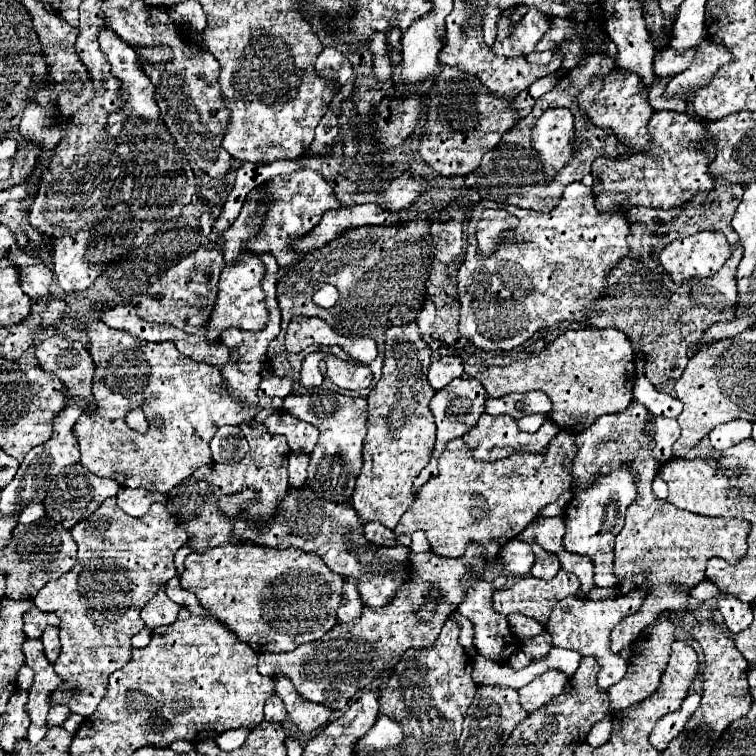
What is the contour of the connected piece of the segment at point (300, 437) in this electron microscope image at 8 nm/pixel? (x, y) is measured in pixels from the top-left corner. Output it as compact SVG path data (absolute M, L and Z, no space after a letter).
M277 410L277 412L269 414L265 420L265 428L267 428L267 432L285 436L291 452L311 454L319 440L319 428L313 428L313 424L295 418L285 410Z

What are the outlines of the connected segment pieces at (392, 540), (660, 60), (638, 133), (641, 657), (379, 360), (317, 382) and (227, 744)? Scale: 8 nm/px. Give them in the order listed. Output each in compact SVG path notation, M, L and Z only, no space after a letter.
M367 522L363 532L365 538L375 546L397 546L397 544L407 546L407 536L397 536L393 530L383 528L383 524L379 522Z
M673 46L661 48L661 50L655 54L653 70L655 70L655 74L661 76L661 78L675 76L675 74L687 70L687 68L695 62L695 52L697 52L697 48L689 48L689 50L685 50L685 52L675 50Z
M615 70L603 80L593 80L593 84L587 86L585 92L581 92L579 106L595 126L611 128L615 136L619 136L639 152L649 150L651 142L647 134L647 120L651 118L653 108L647 102L647 88L641 84L641 80L635 74Z
M657 622L653 628L653 634L649 636L639 636L633 642L633 658L627 666L627 674L623 676L623 680L619 680L617 684L613 684L609 688L609 700L611 700L611 712L629 708L633 704L641 704L647 696L651 696L653 692L659 690L661 684L661 676L667 668L667 660L671 654L671 644L673 644L673 630L675 624L673 622Z
M383 342L381 346L379 346L379 354L375 358L375 362L371 362L368 364L369 368L371 368L371 372L373 372L373 382L371 382L371 387L375 386L375 382L380 380L382 376L382 367L385 359L385 343Z
M306 356L302 362L302 368L300 371L300 384L307 390L315 390L323 384L323 376L319 372L319 364L313 356Z
M247 726L235 728L235 730L227 730L227 732L223 732L221 736L217 736L215 742L219 744L221 750L231 752L231 750L237 750L239 746L243 746L243 742L245 742L247 736L251 734L251 730L253 730L253 728L247 728Z

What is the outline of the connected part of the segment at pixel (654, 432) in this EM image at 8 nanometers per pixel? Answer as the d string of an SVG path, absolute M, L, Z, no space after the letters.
M649 422L649 424L645 424L645 432L653 440L651 456L657 462L667 462L673 456L671 446L679 438L677 422Z

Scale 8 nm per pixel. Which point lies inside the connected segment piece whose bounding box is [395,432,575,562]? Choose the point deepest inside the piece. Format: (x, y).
(469, 501)

